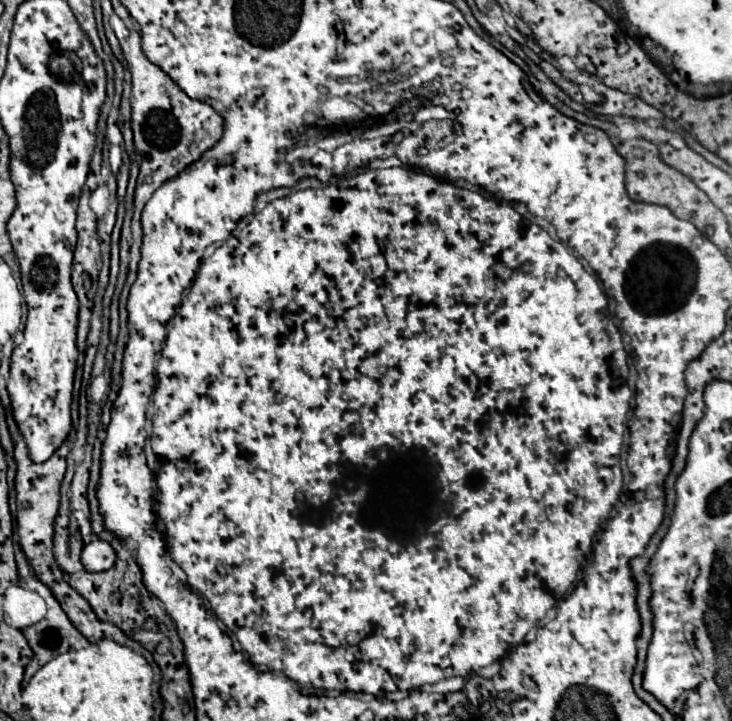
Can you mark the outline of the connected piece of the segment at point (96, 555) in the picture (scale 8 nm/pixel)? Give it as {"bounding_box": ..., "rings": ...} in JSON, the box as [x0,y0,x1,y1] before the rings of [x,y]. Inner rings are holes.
{"bounding_box":[82,540,116,572],"rings":[[[92,540],[90,544],[86,544],[86,548],[82,550],[82,560],[84,568],[88,572],[102,572],[114,566],[116,562],[116,554],[112,550],[112,546],[104,540]]]}

